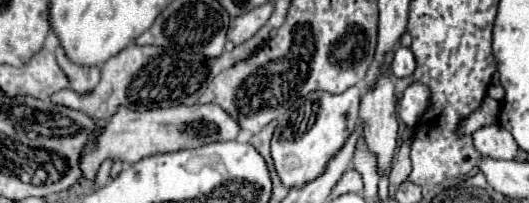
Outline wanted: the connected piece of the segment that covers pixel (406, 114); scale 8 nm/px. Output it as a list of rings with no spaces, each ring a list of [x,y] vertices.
[[[413,82],[407,86],[407,90],[403,92],[403,98],[399,100],[399,118],[407,126],[413,126],[419,122],[419,118],[429,106],[431,106],[429,86],[423,82]]]

